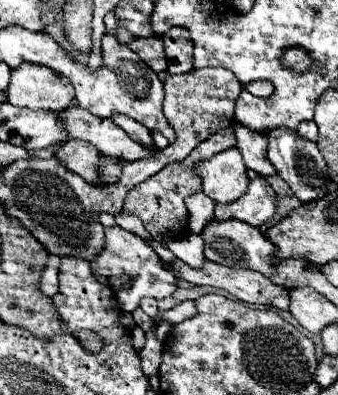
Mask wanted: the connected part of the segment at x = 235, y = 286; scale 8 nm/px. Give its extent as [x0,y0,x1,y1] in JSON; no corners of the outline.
[163,259,289,311]

